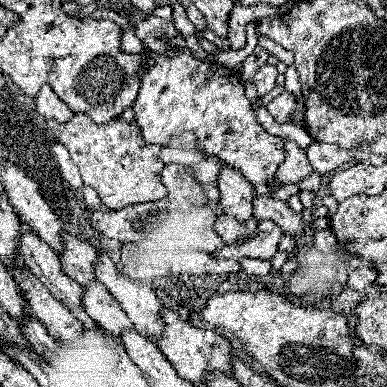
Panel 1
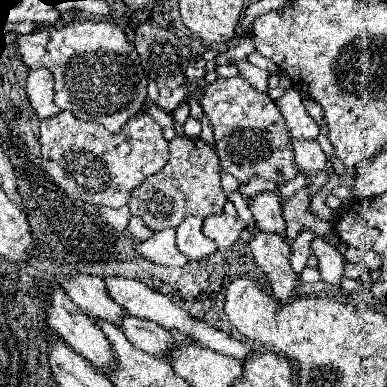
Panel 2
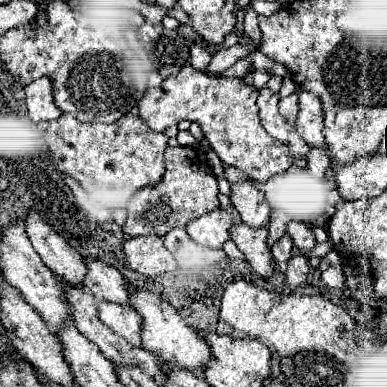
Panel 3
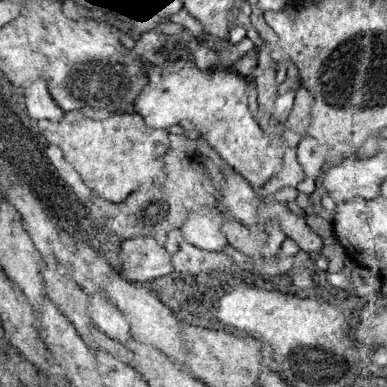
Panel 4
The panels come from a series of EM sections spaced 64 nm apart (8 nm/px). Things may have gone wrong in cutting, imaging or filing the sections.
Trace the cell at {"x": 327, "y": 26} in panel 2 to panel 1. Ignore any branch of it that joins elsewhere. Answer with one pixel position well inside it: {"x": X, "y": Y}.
{"x": 352, "y": 73}

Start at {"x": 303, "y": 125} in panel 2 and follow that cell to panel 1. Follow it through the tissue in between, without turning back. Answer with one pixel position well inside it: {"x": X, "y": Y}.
{"x": 282, "y": 109}

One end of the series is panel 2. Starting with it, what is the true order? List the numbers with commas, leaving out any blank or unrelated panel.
2, 3, 4, 1

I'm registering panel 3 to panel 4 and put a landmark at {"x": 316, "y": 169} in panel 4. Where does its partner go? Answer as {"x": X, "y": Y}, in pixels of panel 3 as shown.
{"x": 325, "y": 167}

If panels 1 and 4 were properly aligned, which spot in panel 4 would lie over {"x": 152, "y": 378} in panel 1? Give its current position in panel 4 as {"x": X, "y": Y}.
{"x": 150, "y": 381}

